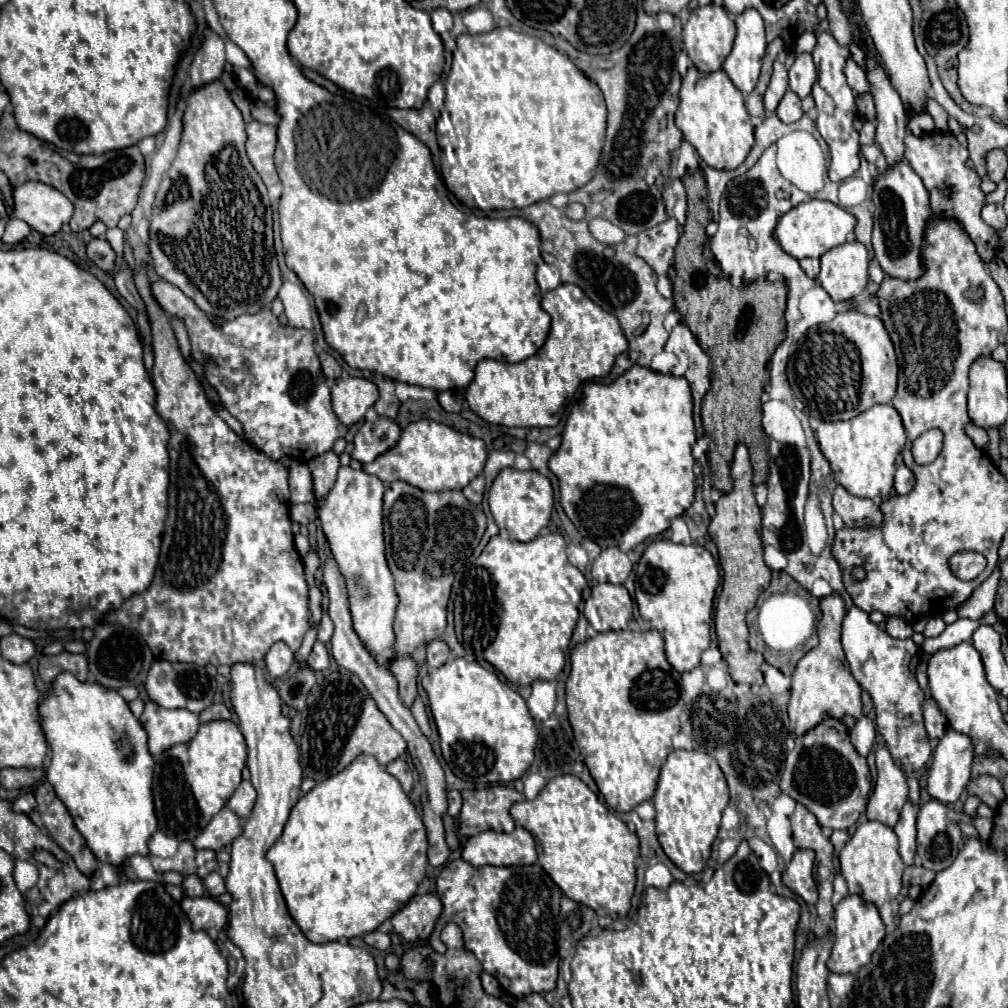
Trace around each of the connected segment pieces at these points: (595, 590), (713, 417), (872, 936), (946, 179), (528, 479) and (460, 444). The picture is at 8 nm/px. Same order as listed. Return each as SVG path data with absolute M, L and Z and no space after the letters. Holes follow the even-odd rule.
M596 584L591 589L591 596L585 600L583 615L589 622L587 629L587 639L596 636L600 632L632 630L632 632L648 632L630 628L630 623L633 620L633 599L628 590L624 586L616 586L616 584Z
M754 280L752 284L740 288L720 286L714 304L706 312L706 320L700 318L696 326L690 328L711 360L711 387L702 401L701 419L703 427L706 424L705 433L711 440L708 455L714 486L724 494L732 490L730 466L740 442L750 448L754 484L766 482L768 476L768 436L762 430L760 396L764 386L769 383L768 368L774 346L778 346L786 336L786 301L787 287L784 282ZM722 424L736 424L736 428ZM738 432L742 434L740 442Z
M846 896L836 904L834 912L834 942L832 942L832 954L828 960L828 970L836 974L854 974L862 966L868 964L872 958L872 952L882 942L886 930L884 922L878 914L878 908L874 904L864 902L860 896Z
M946 132L946 134L924 134L924 136L912 136L908 134L906 140L906 160L912 166L912 170L922 178L928 194L930 194L930 204L936 214L936 218L952 218L956 220L964 232L970 236L974 242L978 256L982 258L984 264L988 264L996 256L998 248L998 232L984 224L980 218L980 210L986 204L986 194L980 190L980 176L974 169L966 166L968 160L968 150L958 144L958 140Z
M504 468L492 482L492 488L488 492L488 504L490 512L494 516L494 522L500 528L508 530L508 536L518 542L530 542L538 536L538 532L548 526L552 506L554 506L554 494L552 484L546 476L542 476L536 470L520 472L514 468Z
M422 418L410 422L398 440L398 444L386 454L378 456L372 464L362 466L364 472L378 476L382 482L402 480L420 490L462 490L472 478L482 474L486 464L486 444L480 438L462 434L446 424Z

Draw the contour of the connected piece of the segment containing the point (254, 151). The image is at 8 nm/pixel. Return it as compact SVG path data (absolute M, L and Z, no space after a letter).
M252 120L250 124L246 124L246 134L248 134L246 154L252 162L252 166L256 168L256 172L260 174L260 178L264 180L266 186L278 184L280 178L278 178L278 172L274 166L276 126Z

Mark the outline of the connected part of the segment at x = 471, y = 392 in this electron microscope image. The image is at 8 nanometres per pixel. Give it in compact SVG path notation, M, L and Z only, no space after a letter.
M560 284L546 292L542 308L552 316L546 344L524 362L478 362L476 376L466 388L472 412L492 424L516 428L556 426L562 418L562 408L583 388L584 382L608 376L616 356L628 348L616 316L594 304L576 284Z

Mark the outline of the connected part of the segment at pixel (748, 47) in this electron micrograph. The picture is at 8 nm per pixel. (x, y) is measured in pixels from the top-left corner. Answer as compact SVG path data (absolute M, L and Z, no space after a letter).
M748 8L742 14L738 14L734 22L738 34L734 40L734 48L724 60L722 68L738 90L750 94L758 82L760 66L766 50L764 22L754 8Z

